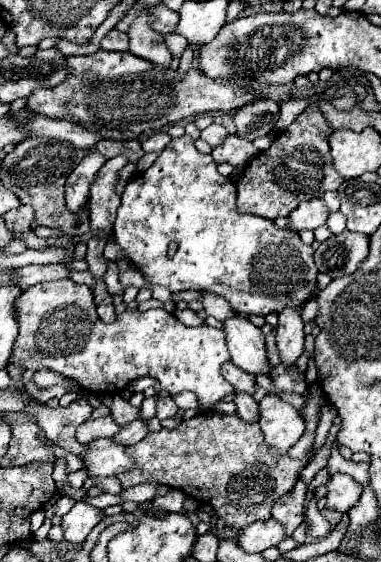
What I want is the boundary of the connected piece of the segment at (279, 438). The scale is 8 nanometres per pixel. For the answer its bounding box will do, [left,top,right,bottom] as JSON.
[259,393,305,451]

